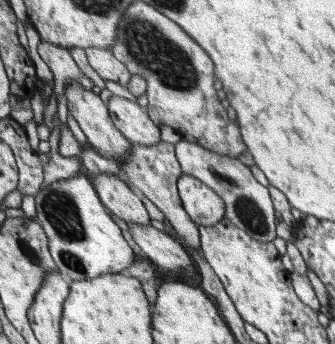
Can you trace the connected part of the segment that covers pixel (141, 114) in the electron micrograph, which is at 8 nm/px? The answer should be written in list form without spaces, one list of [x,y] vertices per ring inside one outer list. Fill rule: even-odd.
[[[111,96],[107,103],[115,126],[132,143],[153,146],[161,142],[161,128],[151,118],[147,108],[121,96]]]

